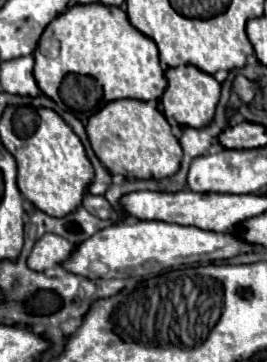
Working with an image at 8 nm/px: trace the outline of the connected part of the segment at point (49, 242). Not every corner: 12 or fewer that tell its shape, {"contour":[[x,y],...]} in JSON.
{"contour":[[44,234],[28,258],[36,272],[60,268],[74,246]]}

